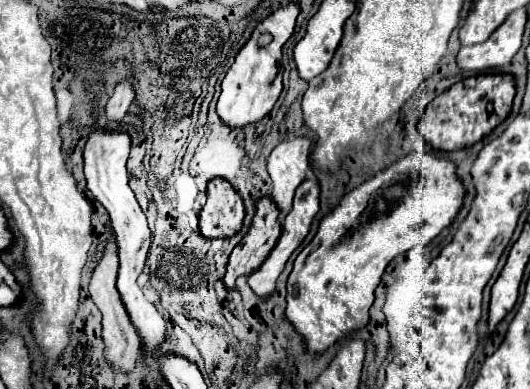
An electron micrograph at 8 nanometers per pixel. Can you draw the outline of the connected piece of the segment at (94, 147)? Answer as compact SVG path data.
M92 132L86 140L84 148L84 174L90 192L94 198L108 210L112 228L118 242L118 254L120 254L120 270L118 270L118 292L122 296L122 302L126 306L126 312L132 320L132 324L138 330L140 342L142 342L142 356L156 358L160 354L160 346L166 342L166 320L156 310L156 306L144 296L142 288L138 286L138 276L142 274L142 268L146 264L146 254L152 242L152 232L148 228L146 216L140 210L134 192L128 186L128 162L130 154L130 136L124 132L108 134L108 132Z

